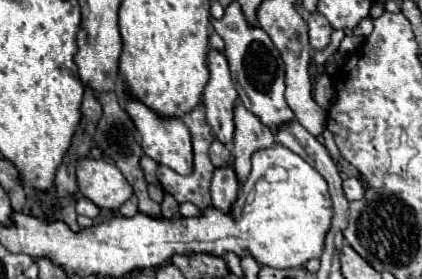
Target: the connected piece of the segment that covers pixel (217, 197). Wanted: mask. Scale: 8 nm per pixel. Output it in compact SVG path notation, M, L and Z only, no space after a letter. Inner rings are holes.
M231 165L217 167L213 173L213 181L211 181L213 207L217 207L221 211L229 211L231 203L237 197L237 191L239 191L239 179L237 179L233 167Z

